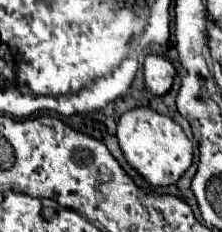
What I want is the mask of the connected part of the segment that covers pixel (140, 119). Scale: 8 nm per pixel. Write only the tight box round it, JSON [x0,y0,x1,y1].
[116,107,192,189]

